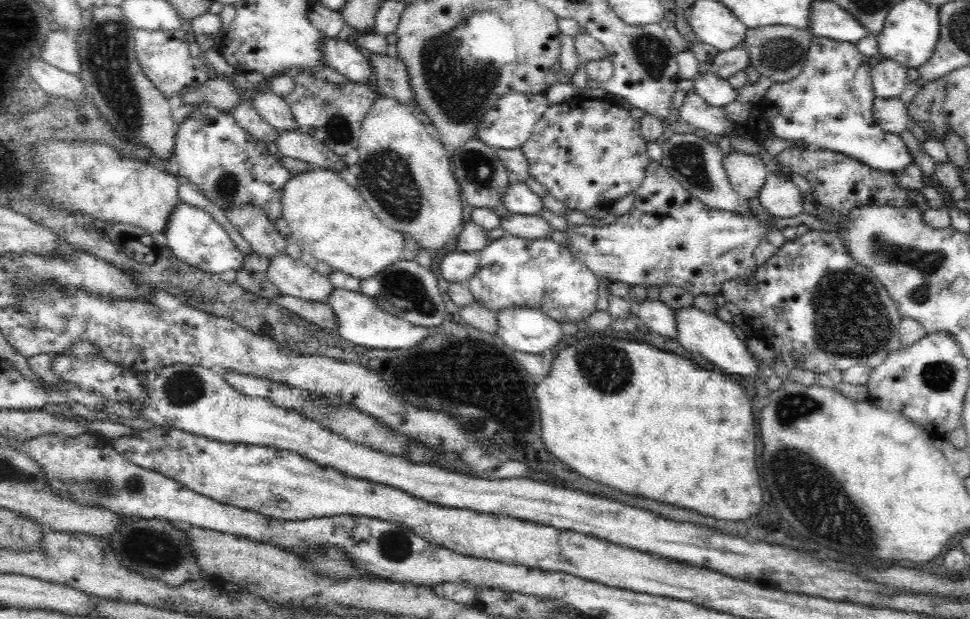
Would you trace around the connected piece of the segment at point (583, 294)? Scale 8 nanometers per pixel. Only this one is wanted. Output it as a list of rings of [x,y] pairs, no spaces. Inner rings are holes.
[[[506,234],[490,242],[480,252],[478,268],[468,282],[476,302],[492,312],[504,312],[506,308],[534,308],[560,324],[578,324],[596,312],[598,276],[566,246],[548,238],[526,240]]]

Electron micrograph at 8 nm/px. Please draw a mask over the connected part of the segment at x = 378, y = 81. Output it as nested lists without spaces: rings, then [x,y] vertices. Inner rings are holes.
[[[372,54],[370,64],[374,66],[374,88],[378,96],[396,98],[400,100],[400,104],[408,104],[410,100],[416,102],[408,80],[406,64],[400,64],[390,56],[378,56],[378,54]]]

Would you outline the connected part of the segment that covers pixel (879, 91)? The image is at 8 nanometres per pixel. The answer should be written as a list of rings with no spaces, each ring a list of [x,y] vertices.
[[[882,60],[872,68],[872,86],[874,96],[882,100],[900,98],[904,88],[910,84],[908,68],[896,60]]]

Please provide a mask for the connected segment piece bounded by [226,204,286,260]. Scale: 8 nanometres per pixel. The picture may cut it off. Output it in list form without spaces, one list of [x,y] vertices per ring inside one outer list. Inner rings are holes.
[[[250,204],[234,206],[226,212],[226,218],[256,254],[268,256],[272,260],[274,256],[286,252],[286,238],[276,232],[276,224],[272,224],[268,214],[264,214],[260,208]]]

